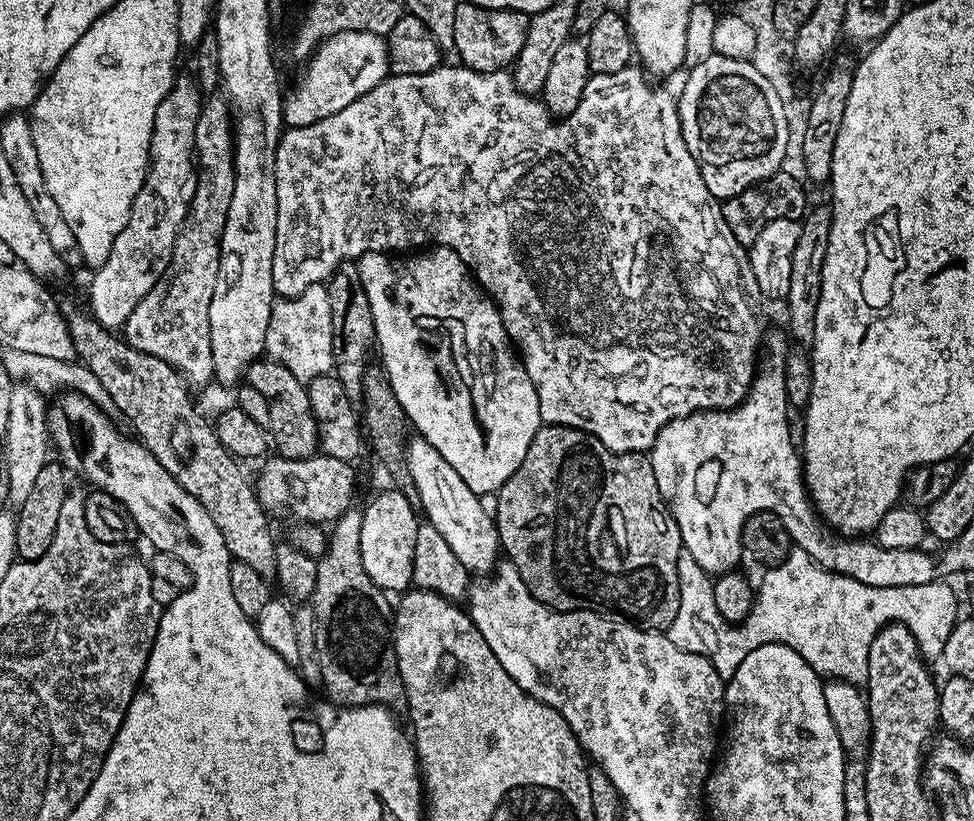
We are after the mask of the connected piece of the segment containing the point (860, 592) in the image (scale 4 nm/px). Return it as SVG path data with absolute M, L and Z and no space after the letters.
M793 547L788 557L773 568L764 572L760 586L755 589L755 600L745 620L733 626L720 616L715 609L712 597L713 581L708 573L703 572L690 558L690 554L681 551L678 558L678 582L680 583L680 605L674 622L666 629L666 635L674 646L687 652L701 652L718 670L718 674L726 682L742 666L742 658L750 654L750 650L758 650L758 646L767 644L785 644L790 646L807 662L816 675L821 678L845 680L857 686L867 685L868 655L874 638L887 624L905 624L914 634L925 661L939 661L946 650L946 638L950 638L950 630L954 630L958 619L956 613L956 596L941 582L933 582L926 586L866 586L849 576L831 572L824 568L806 550Z

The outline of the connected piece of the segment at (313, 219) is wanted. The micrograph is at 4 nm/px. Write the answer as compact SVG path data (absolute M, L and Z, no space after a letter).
M441 66L433 72L426 74L410 74L409 76L389 75L374 90L359 96L346 110L338 110L338 114L330 114L330 118L322 118L310 126L301 128L288 128L280 137L280 145L276 151L276 189L278 190L278 214L276 215L276 245L274 246L274 266L272 267L272 291L277 297L287 298L302 294L312 284L324 284L331 280L340 265L345 262L355 262L368 252L386 252L393 250L412 250L419 240L429 240L429 245L443 246L454 250L458 258L474 273L474 279L487 295L496 303L496 309L508 331L508 338L518 349L522 357L522 363L526 374L530 374L530 382L534 382L534 390L538 394L538 406L540 418L544 424L561 424L567 428L577 428L590 433L602 446L606 446L611 452L643 452L647 453L656 441L656 436L670 421L677 420L680 416L688 416L692 412L715 412L735 408L744 401L748 387L752 385L752 377L758 371L756 355L762 352L762 341L766 336L766 328L760 325L761 294L758 290L758 282L754 282L752 267L748 261L749 249L743 244L737 244L734 234L730 234L730 226L726 226L724 209L721 201L706 188L702 174L699 172L698 162L687 149L683 134L680 132L679 110L677 97L670 94L664 88L655 88L653 81L646 75L645 69L640 66L629 66L618 70L615 74L592 74L589 75L582 98L578 106L568 116L560 119L550 118L548 108L543 99L536 96L527 96L520 91L518 85L512 80L511 71L501 70L498 72L476 72L473 68L455 66L447 68Z

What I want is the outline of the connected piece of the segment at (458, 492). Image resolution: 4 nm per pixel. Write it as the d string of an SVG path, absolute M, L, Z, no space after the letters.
M416 434L407 441L406 447L404 449L404 455L402 457L403 463L406 465L408 463L408 476L410 479L412 479L412 484L414 487L416 487L416 496L415 499L418 501L420 499L419 507L422 509L424 507L424 512L426 515L427 523L432 524L434 526L434 529L438 530L440 534L442 534L443 538L446 538L447 545L450 546L451 550L453 550L455 557L458 558L458 561L462 562L462 566L465 567L466 571L469 574L488 574L495 569L497 563L498 563L498 557L501 555L502 549L500 546L500 539L498 538L498 534L496 533L496 521L493 519L493 517L490 517L486 514L485 510L482 510L482 502L480 501L479 495L477 493L474 493L470 490L470 486L466 486L466 482L462 482L462 478L458 478L458 470L454 470L454 466L450 466L450 462L446 462L446 458L442 458L442 454L438 454L438 450L434 450L434 446L430 446L430 442L426 442L424 440L424 437Z

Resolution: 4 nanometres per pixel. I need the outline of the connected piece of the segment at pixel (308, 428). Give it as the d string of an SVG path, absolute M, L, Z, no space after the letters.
M261 358L248 367L246 383L254 387L255 390L260 390L262 397L266 398L270 410L270 424L267 431L270 433L271 443L274 448L277 448L275 451L291 460L304 460L308 456L317 455L320 435L316 429L316 419L310 410L305 381L294 378L294 374L290 374L290 370L286 370L286 366L282 366L282 362L271 358Z

